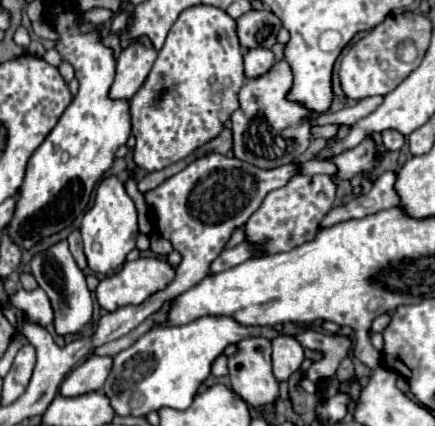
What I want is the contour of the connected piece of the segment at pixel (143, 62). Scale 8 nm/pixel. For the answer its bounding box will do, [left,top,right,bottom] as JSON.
[109,37,157,101]

